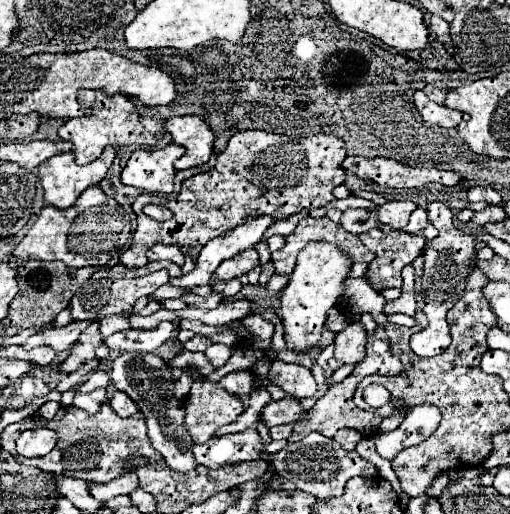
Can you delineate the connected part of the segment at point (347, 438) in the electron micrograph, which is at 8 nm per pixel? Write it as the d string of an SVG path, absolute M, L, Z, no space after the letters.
M341 428L341 430L337 430L337 434L335 434L335 440L337 440L345 450L353 450L361 438L363 438L361 432L351 430L351 428Z

